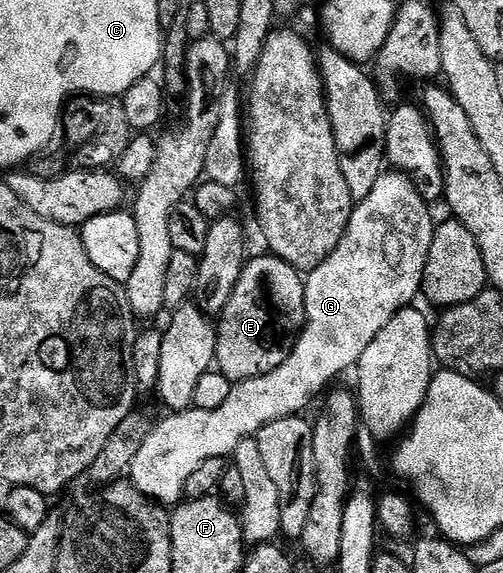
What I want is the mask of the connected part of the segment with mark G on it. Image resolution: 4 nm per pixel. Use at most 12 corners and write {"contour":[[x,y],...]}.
{"contour":[[403,173],[355,202],[304,282],[286,363],[157,420],[133,488],[206,459],[303,414],[421,292],[434,228]]}

